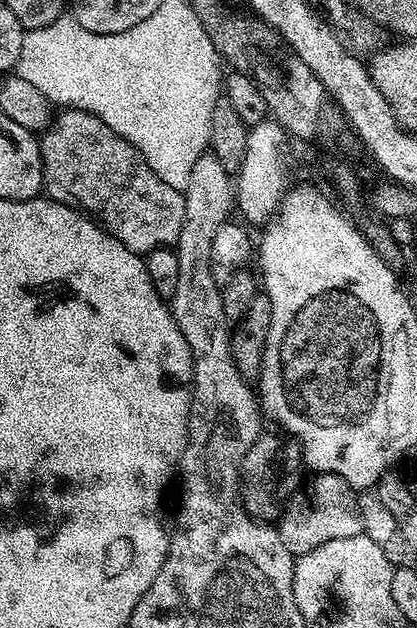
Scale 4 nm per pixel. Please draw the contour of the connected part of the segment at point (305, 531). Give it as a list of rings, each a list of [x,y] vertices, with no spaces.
[[[320,472],[313,478],[315,480],[307,479],[304,487],[289,497],[290,505],[281,509],[280,519],[276,524],[280,542],[284,542],[284,546],[288,546],[288,550],[295,558],[316,550],[316,546],[324,546],[324,542],[336,542],[336,538],[361,536],[364,532],[362,516],[358,513],[357,502],[354,501],[355,489],[351,488],[348,482],[344,482],[344,478],[331,472]]]

